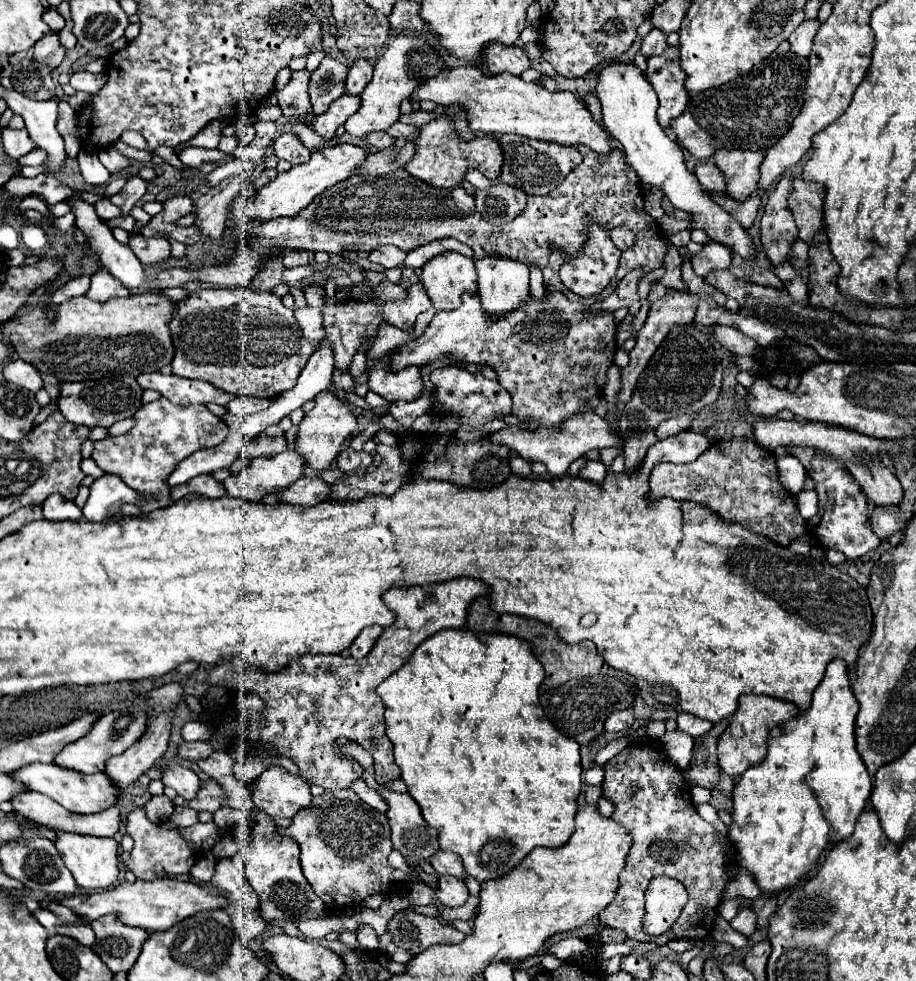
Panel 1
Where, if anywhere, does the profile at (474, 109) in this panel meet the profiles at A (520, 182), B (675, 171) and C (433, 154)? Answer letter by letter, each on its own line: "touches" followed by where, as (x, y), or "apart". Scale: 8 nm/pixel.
A: touches (538, 139)
B: touches (609, 134)
C: touches (487, 133)

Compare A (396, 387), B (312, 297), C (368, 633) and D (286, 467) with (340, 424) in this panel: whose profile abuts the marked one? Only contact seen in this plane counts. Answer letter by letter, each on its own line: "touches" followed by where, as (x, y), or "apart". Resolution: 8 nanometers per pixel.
A: apart
B: apart
C: apart
D: touches (301, 457)

